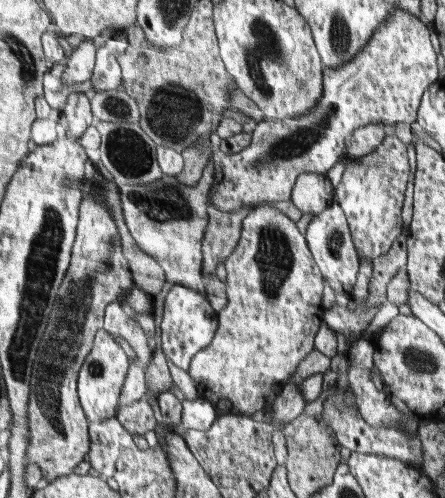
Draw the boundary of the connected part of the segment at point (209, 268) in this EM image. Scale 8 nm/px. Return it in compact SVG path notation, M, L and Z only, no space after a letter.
M211 191L208 196L208 228L203 240L203 277L216 274L216 265L225 263L238 246L243 220L248 212L266 203L260 202L257 205L248 205L248 208L224 212L210 201Z

